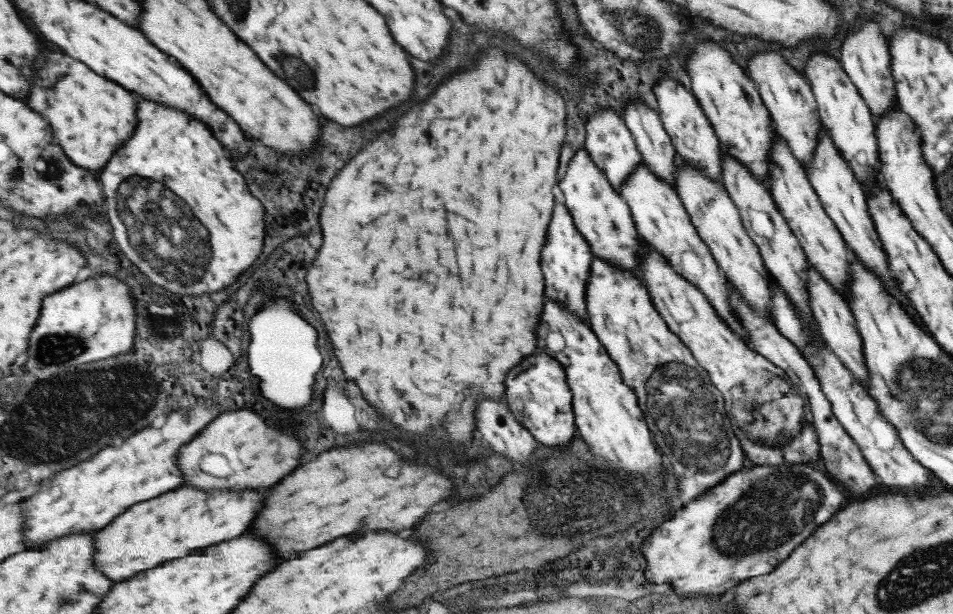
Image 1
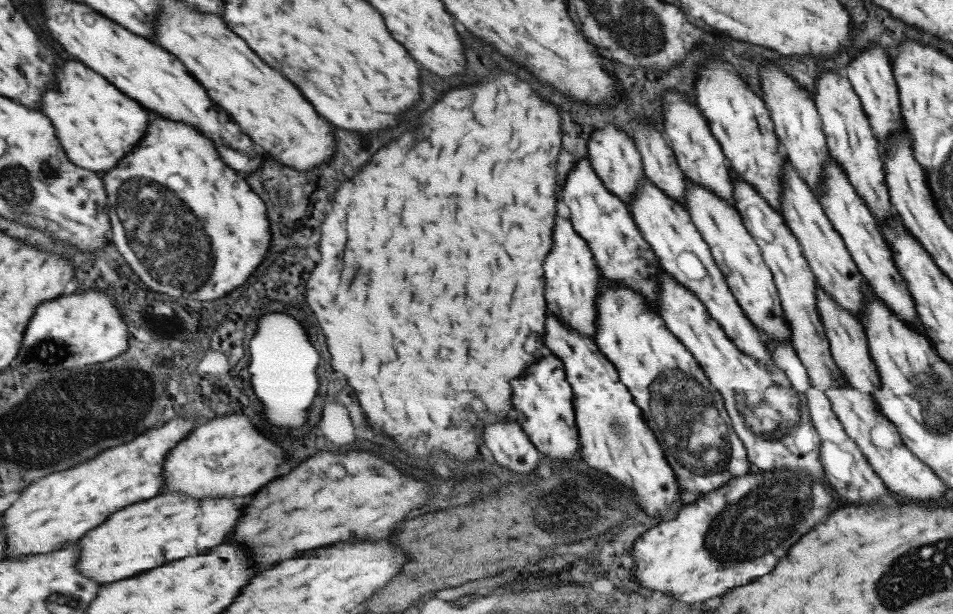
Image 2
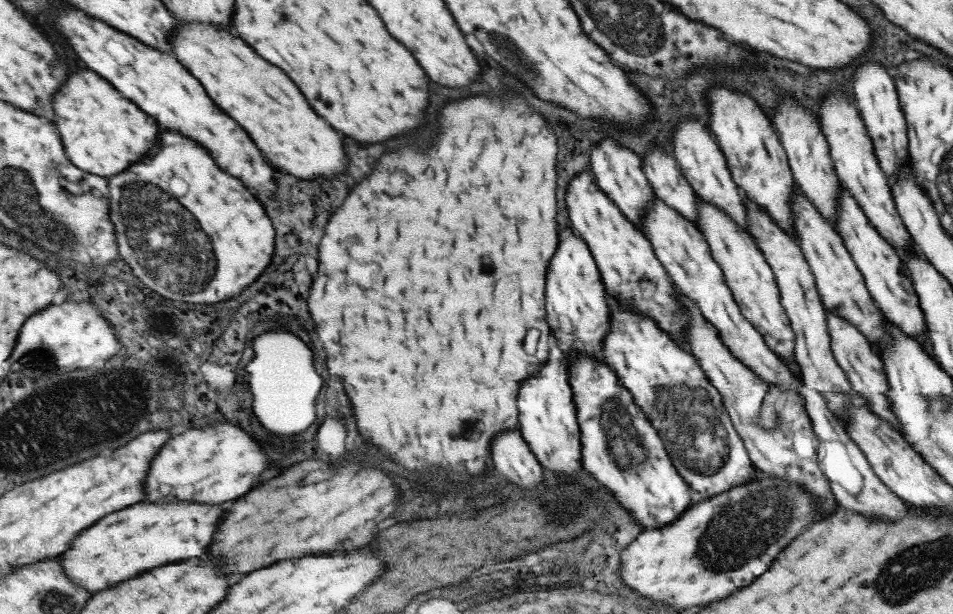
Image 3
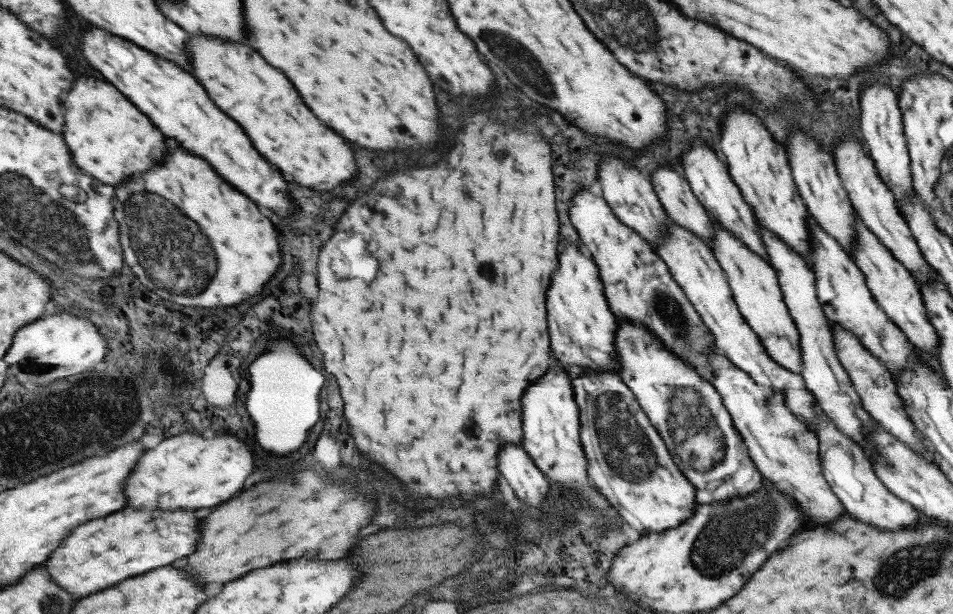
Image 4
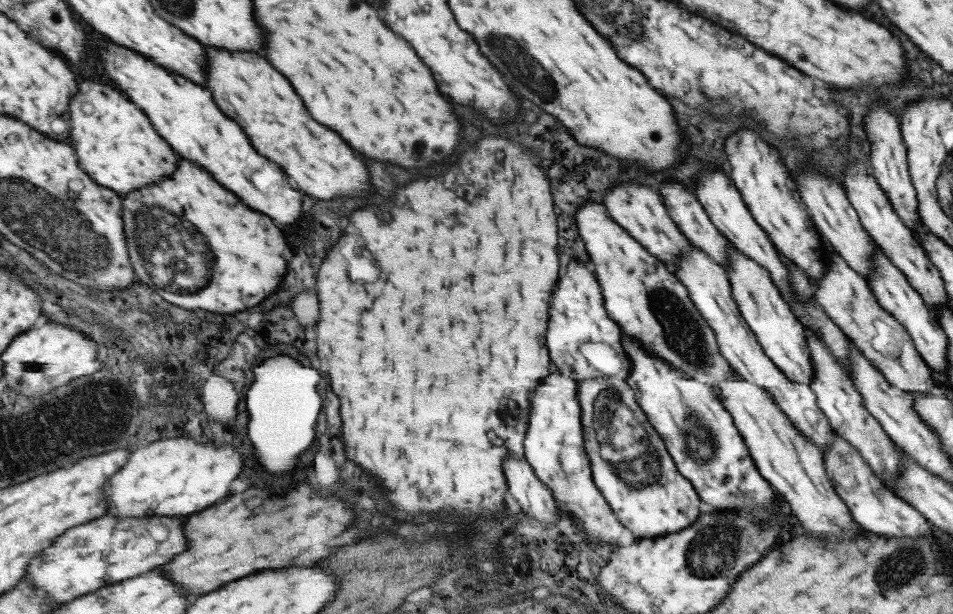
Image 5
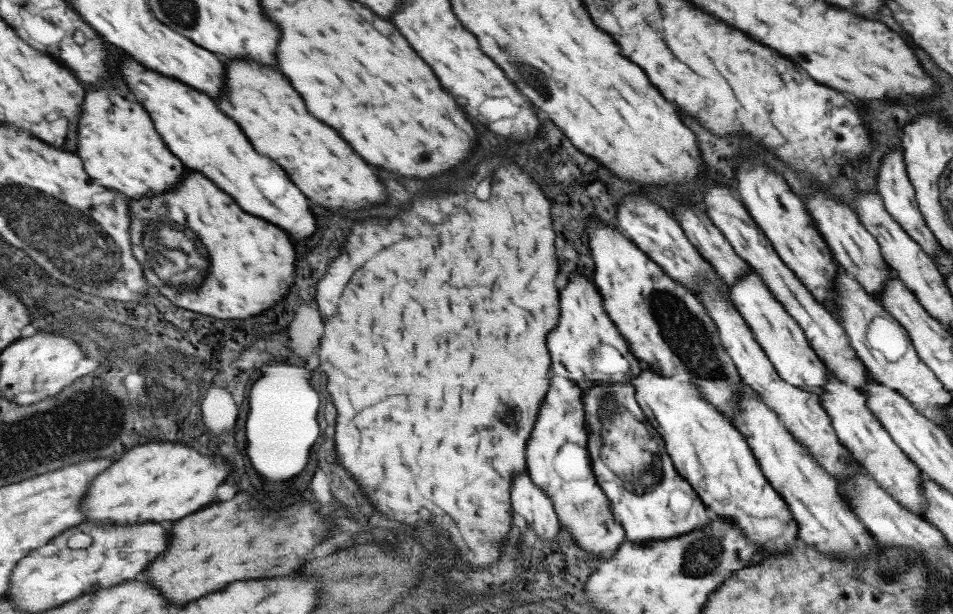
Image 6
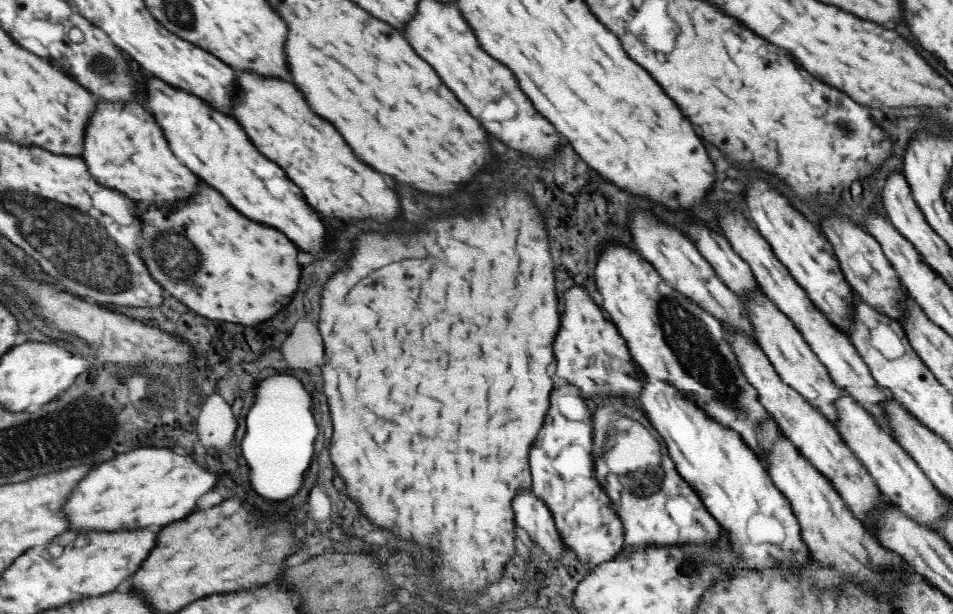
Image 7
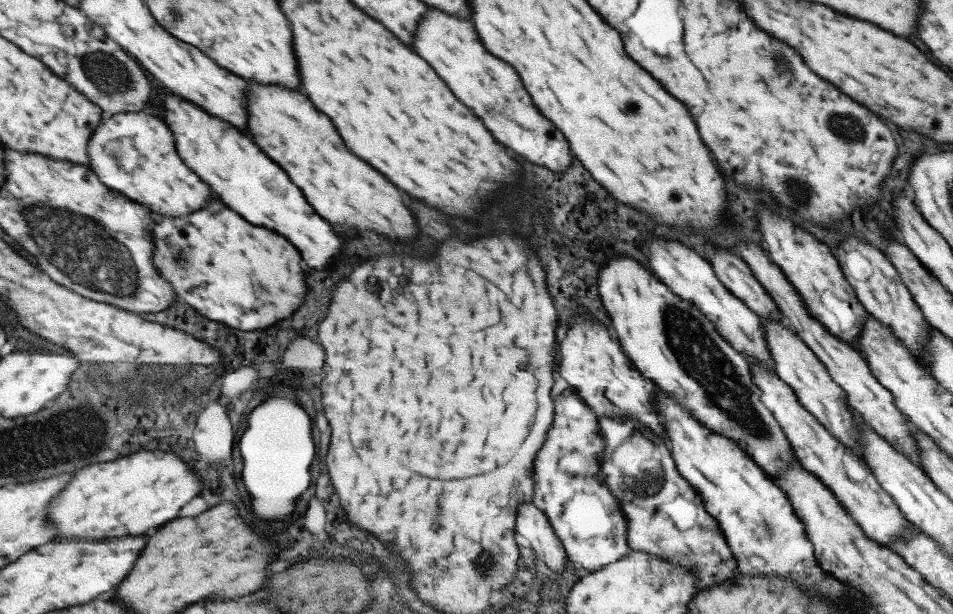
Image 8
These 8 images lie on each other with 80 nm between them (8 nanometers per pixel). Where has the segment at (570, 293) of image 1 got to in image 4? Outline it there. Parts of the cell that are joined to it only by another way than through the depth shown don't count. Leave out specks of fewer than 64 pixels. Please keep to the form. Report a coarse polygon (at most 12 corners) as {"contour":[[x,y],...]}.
{"contour":[[565,246],[545,294],[547,335],[570,379],[617,364],[617,318],[595,263]]}

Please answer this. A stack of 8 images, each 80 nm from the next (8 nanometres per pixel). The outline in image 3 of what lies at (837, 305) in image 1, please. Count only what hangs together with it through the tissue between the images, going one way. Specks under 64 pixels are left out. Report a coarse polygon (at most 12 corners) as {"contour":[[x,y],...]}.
{"contour":[[825,308],[830,349],[850,390],[897,431],[882,360]]}

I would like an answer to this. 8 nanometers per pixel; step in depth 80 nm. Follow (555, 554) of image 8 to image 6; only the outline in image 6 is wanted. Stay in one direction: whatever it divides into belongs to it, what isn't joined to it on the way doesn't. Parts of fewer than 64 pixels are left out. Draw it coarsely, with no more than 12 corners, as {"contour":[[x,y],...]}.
{"contour":[[526,470],[511,482],[511,508],[541,540],[560,529],[551,501]]}

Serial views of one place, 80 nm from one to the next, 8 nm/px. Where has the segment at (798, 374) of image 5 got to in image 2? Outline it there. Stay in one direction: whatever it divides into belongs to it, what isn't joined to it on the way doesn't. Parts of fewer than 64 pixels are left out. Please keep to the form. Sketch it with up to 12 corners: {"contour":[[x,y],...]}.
{"contour":[[686,180],[687,214],[745,318],[790,340],[771,271],[733,205]]}

